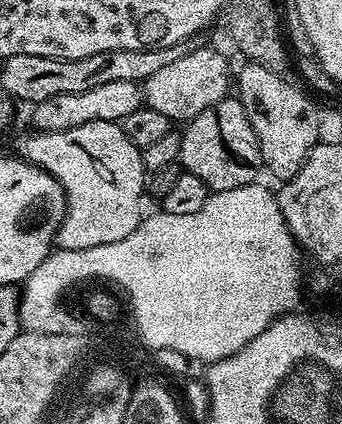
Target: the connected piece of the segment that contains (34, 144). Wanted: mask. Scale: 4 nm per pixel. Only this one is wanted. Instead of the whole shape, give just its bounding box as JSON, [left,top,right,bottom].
[16,121,149,250]

